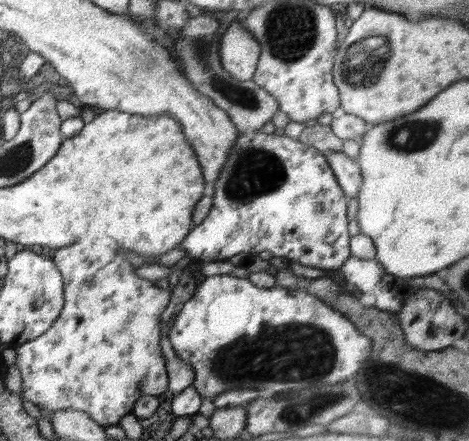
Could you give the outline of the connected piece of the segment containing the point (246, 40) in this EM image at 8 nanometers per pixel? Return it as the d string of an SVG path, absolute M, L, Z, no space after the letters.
M234 20L219 41L221 66L240 81L253 79L253 73L261 54L257 39L241 24Z

